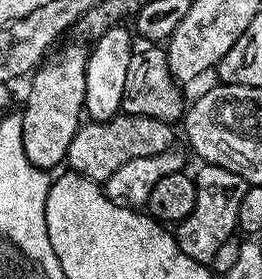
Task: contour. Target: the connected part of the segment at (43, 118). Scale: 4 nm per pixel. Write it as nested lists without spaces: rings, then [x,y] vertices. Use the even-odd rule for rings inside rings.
[[[67,45],[55,58],[44,60],[30,74],[27,102],[21,108],[23,146],[28,165],[44,171],[58,170],[67,160],[69,143],[78,131],[84,116],[85,75],[88,50],[79,45]]]

